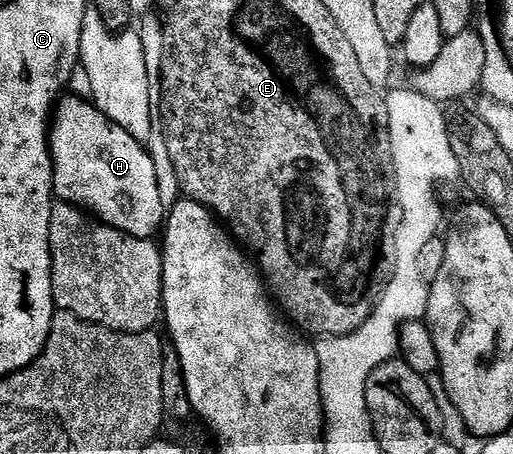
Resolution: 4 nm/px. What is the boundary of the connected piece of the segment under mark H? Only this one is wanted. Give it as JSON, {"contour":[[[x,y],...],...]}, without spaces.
{"contour":[[[63,95],[53,113],[49,130],[50,157],[54,163],[54,194],[61,203],[73,204],[85,210],[91,217],[145,240],[157,237],[164,224],[164,209],[160,202],[160,190],[156,186],[159,165],[154,165],[152,157],[139,140],[132,138],[116,122],[112,122],[89,99]]]}

